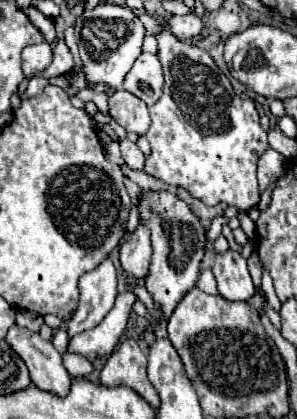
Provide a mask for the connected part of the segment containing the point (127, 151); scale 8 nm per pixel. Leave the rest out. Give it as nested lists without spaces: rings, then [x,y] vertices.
[[[122,140],[122,142],[120,142],[120,150],[122,150],[124,162],[126,162],[132,170],[142,170],[142,168],[144,168],[144,154],[140,152],[140,148],[138,148],[134,142]]]

